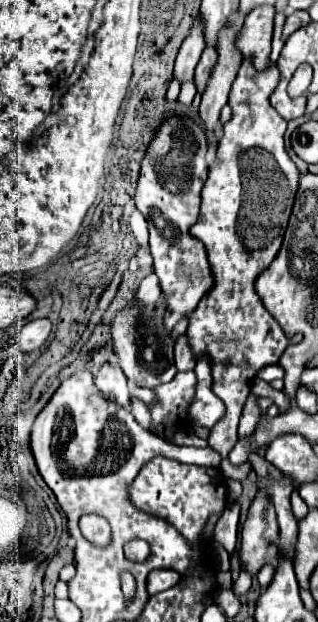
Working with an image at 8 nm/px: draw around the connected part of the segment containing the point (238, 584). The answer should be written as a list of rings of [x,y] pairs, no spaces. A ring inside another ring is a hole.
[[[242,568],[240,570],[240,576],[238,576],[238,580],[234,582],[234,586],[232,586],[232,590],[234,590],[234,594],[244,594],[244,592],[248,592],[250,590],[250,580],[252,580],[252,576]]]

